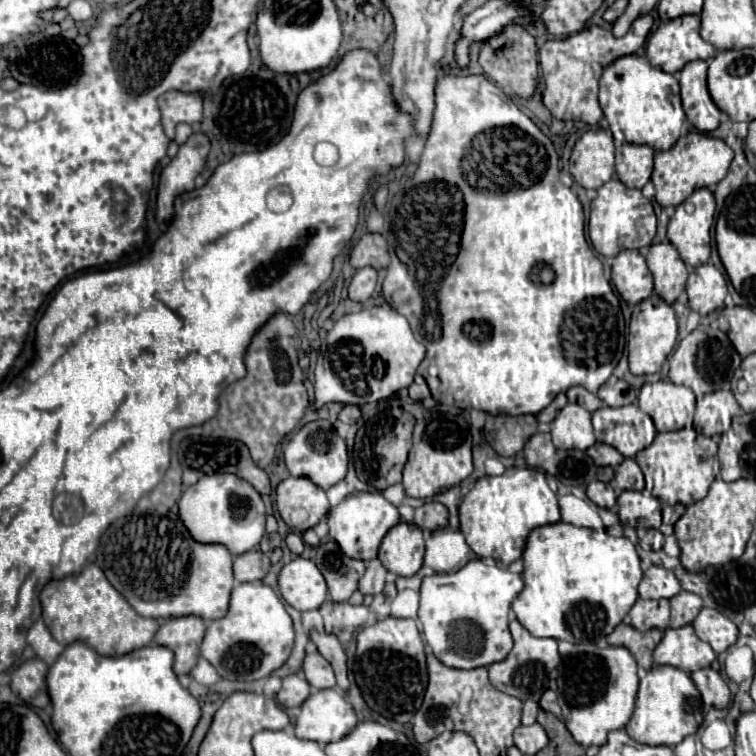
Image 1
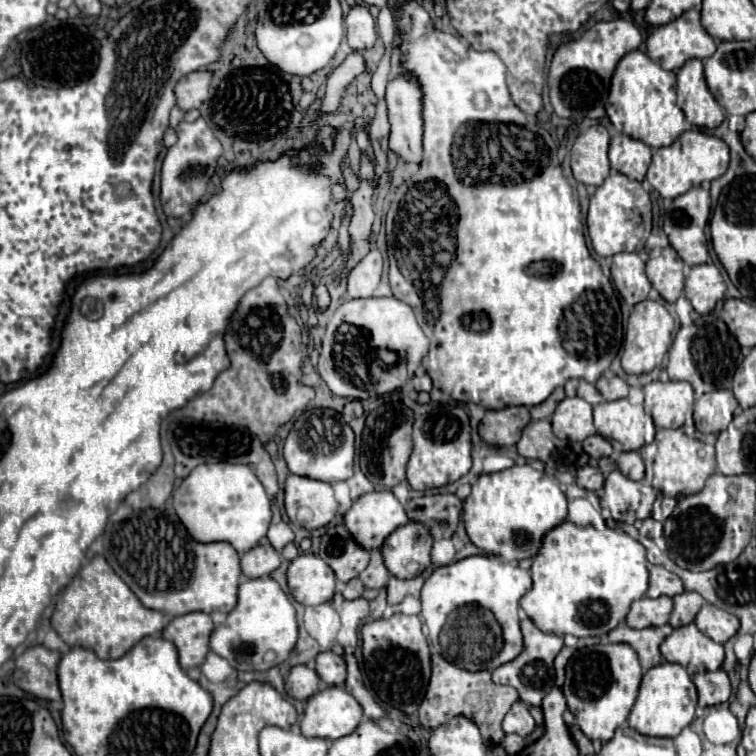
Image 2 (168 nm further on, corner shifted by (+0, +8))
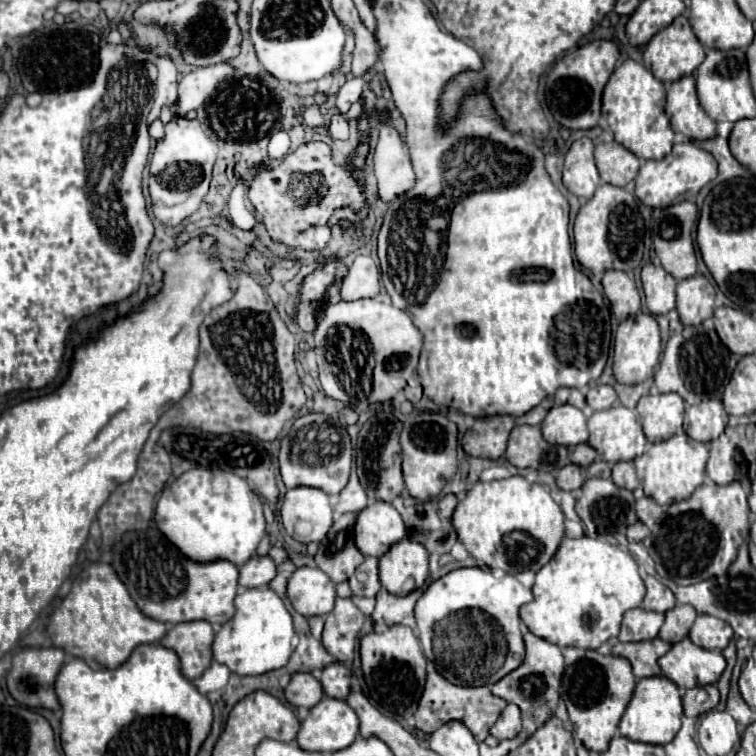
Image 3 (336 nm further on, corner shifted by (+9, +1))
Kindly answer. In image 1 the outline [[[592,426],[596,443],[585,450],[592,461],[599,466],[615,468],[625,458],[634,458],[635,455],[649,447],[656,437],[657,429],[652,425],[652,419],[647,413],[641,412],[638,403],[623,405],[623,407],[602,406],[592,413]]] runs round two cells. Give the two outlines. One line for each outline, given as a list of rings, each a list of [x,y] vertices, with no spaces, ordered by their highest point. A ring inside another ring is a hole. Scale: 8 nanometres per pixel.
[[[638,403],[623,407],[602,406],[592,413],[592,426],[596,442],[610,445],[625,458],[649,447],[657,429],[647,413],[641,412]]]
[[[599,442],[588,447],[588,450],[585,450],[585,452],[591,460],[594,461],[597,467],[609,465],[609,467],[615,468],[625,459],[618,450],[614,449],[610,445],[605,445],[604,443]]]

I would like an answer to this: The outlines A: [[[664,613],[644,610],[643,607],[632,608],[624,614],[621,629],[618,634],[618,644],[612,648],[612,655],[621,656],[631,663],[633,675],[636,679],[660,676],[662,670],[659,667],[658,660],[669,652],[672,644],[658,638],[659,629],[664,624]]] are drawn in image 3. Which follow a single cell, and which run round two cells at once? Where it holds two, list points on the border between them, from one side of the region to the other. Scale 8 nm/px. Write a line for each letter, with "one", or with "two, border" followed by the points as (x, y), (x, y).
A: two, border (657, 638), (654, 637), (641, 641), (618, 641)

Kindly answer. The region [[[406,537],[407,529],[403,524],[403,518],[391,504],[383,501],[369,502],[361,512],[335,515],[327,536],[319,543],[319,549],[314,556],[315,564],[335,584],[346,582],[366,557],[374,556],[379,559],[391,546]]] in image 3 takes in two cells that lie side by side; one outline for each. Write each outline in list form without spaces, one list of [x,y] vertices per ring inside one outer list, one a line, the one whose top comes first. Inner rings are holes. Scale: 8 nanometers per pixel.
[[[374,501],[358,512],[354,535],[363,556],[379,559],[391,546],[407,537],[407,529],[401,514],[391,504]]]
[[[358,513],[335,515],[333,525],[320,541],[314,556],[316,567],[323,570],[335,584],[349,581],[366,559],[356,546],[354,526]]]

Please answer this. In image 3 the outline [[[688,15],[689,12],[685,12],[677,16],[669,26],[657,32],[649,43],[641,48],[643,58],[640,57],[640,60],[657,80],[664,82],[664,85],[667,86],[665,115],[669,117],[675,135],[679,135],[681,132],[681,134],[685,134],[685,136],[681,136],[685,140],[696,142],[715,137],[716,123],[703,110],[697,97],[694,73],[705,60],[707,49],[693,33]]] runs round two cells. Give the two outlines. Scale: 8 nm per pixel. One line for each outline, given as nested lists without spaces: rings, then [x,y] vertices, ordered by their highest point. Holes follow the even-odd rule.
[[[685,12],[677,16],[669,26],[657,32],[649,40],[649,43],[640,50],[640,52],[643,52],[643,58],[640,57],[640,60],[644,63],[645,68],[650,70],[653,76],[660,82],[664,82],[666,86],[671,85],[672,82],[676,82],[683,76],[694,75],[697,67],[701,65],[706,57],[707,49],[703,47],[693,33],[688,15],[689,12]]]
[[[694,75],[683,76],[667,86],[665,115],[669,117],[675,135],[679,135],[681,132],[681,134],[685,134],[685,136],[681,136],[685,140],[704,141],[716,136],[715,120],[706,114],[702,104],[699,103]]]

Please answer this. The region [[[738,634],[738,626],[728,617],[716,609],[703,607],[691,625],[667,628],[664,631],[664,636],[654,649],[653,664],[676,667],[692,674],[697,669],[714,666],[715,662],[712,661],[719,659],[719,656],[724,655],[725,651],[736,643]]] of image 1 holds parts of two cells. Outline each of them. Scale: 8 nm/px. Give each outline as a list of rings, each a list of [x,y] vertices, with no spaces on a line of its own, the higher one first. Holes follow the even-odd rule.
[[[703,607],[691,624],[696,635],[702,639],[702,641],[709,643],[713,651],[719,656],[724,655],[725,651],[727,651],[731,645],[734,645],[737,641],[736,639],[738,639],[738,626],[716,609]]]
[[[692,624],[667,628],[653,652],[653,664],[676,667],[689,674],[714,666],[714,659],[719,659],[719,655],[696,635]]]

